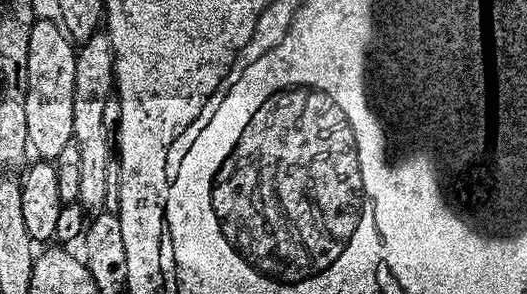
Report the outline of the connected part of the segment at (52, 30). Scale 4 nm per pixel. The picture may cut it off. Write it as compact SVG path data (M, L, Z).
M37 18L30 29L30 49L26 53L26 133L28 146L44 161L54 161L74 133L74 61L76 47L59 22Z

